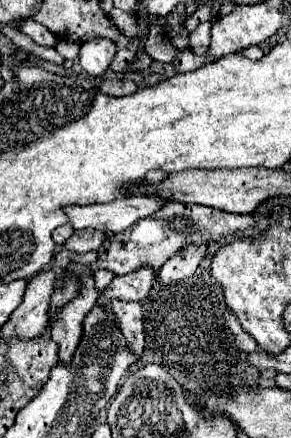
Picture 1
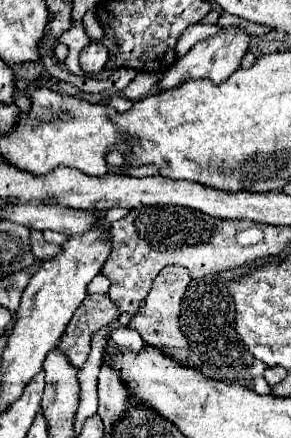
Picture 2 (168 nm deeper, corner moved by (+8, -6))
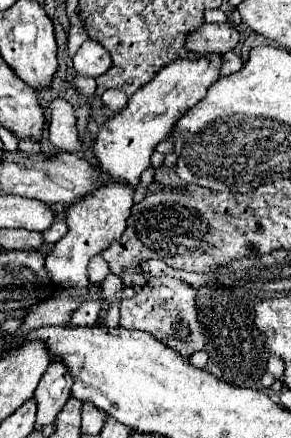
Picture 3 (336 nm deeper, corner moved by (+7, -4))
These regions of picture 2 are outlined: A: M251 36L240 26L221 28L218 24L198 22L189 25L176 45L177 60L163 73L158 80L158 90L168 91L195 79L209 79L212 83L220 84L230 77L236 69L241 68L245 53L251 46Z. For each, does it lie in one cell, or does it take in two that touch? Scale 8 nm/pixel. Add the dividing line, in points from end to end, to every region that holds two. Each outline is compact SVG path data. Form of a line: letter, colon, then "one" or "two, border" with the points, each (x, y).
A: two, border (221, 28), (216, 34), (210, 38), (200, 40), (182, 56), (178, 57)

